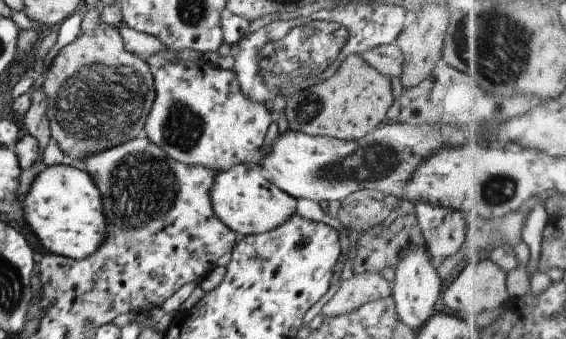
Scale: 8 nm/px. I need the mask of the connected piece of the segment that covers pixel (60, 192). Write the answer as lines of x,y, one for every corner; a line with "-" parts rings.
64,162
47,166
21,200
25,226
46,252
83,259
93,255
107,237
108,219
103,213
101,193
91,176
75,165

